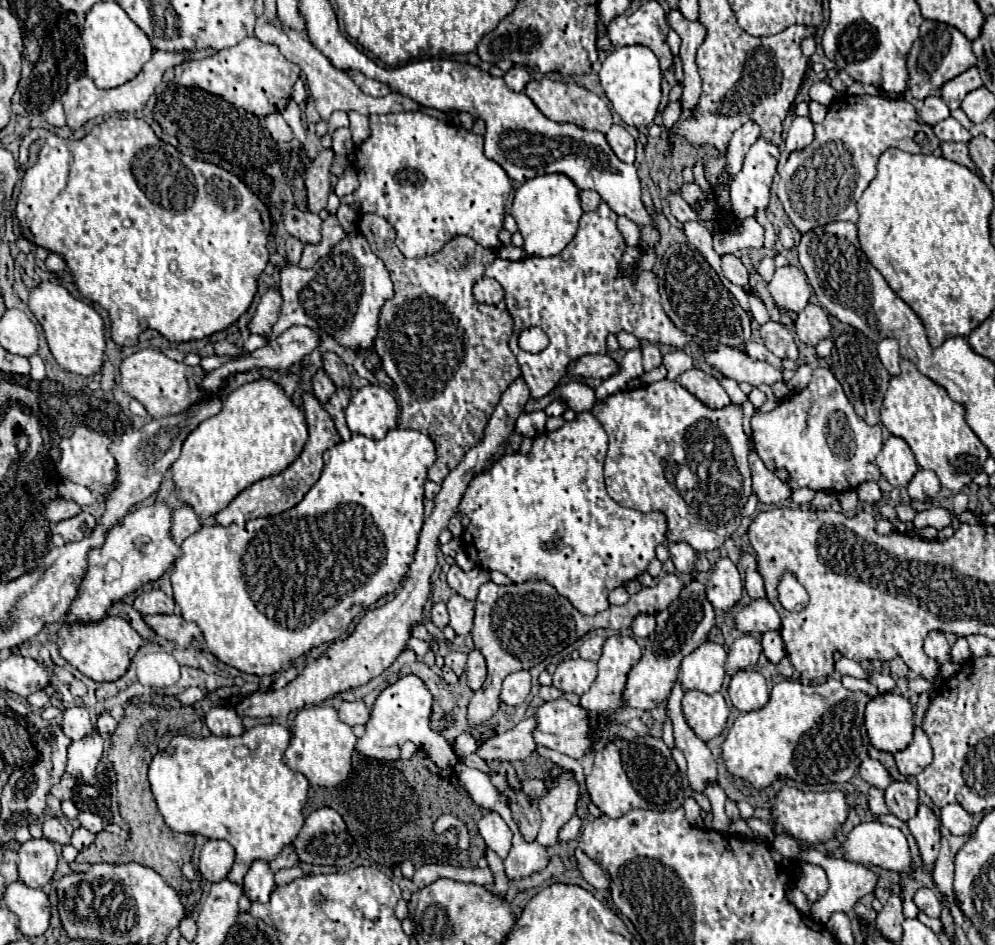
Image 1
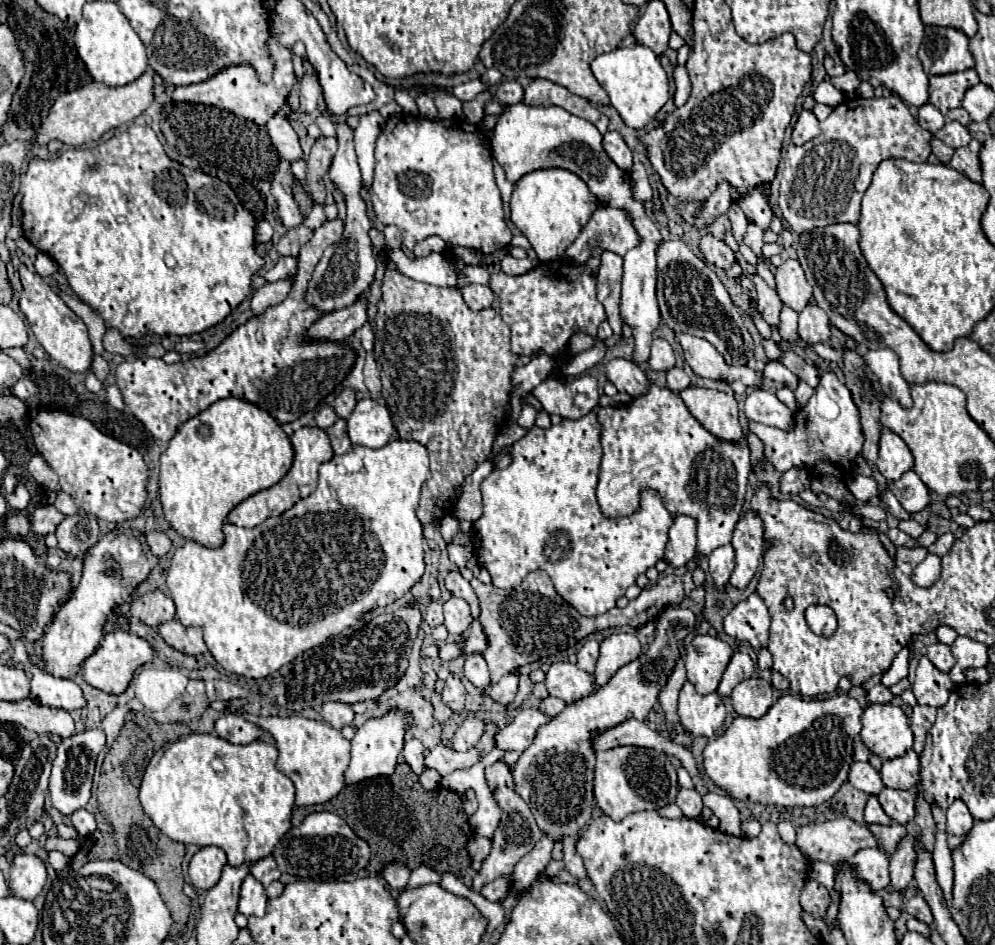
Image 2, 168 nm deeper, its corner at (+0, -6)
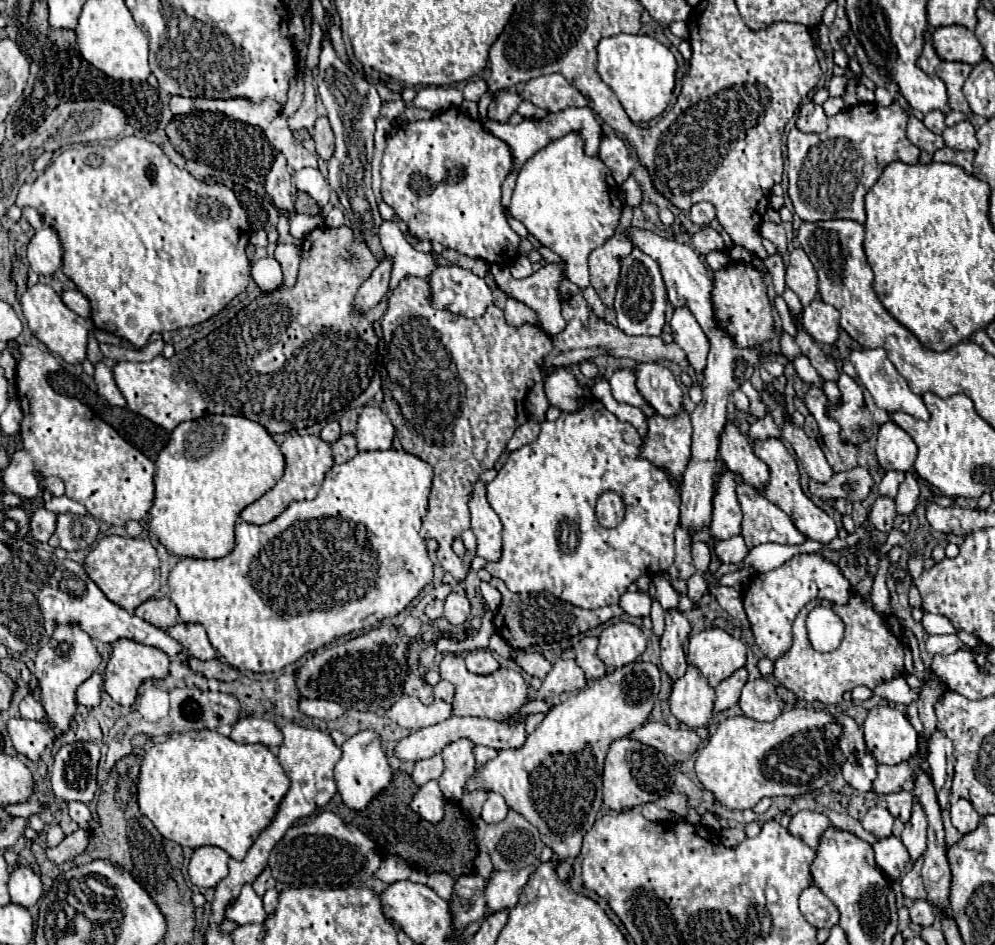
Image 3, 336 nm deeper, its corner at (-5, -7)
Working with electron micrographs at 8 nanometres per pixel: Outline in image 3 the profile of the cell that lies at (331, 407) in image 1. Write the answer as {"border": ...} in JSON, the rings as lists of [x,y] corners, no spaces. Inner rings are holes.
{"border":[[[343,434],[337,442],[331,444],[333,450],[333,458],[335,464],[343,464],[347,460],[351,460],[357,454],[357,446],[355,446],[355,436],[353,434]]]}

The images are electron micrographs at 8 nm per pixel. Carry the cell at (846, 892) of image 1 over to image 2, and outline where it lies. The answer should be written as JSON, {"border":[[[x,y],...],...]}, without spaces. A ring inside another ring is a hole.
{"border":[[[862,849],[846,863],[852,863],[852,871],[856,871],[856,879],[868,883],[872,891],[886,889],[890,885],[888,873],[888,853],[882,849]]]}

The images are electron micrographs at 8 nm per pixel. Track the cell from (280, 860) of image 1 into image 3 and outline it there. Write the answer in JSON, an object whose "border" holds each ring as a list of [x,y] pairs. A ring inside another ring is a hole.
{"border":[[[265,868],[265,870],[257,876],[257,880],[253,882],[253,890],[257,892],[257,896],[263,896],[269,888],[275,888],[275,880],[273,880],[269,868]]]}

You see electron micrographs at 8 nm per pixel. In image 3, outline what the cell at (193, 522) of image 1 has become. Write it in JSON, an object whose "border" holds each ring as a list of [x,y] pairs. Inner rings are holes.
{"border":[[[103,536],[101,542],[85,558],[87,576],[101,588],[101,592],[117,606],[133,612],[139,604],[159,592],[159,558],[149,538],[131,536]]]}

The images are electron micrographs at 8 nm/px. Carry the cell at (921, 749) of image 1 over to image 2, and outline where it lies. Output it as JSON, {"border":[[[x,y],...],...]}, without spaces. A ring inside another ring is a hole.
{"border":[[[908,749],[906,755],[884,761],[880,775],[886,787],[910,791],[920,779],[920,755],[914,749]]]}

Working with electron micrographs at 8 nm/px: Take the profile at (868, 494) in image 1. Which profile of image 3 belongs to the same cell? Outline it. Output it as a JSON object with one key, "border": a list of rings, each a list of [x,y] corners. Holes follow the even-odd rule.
{"border":[[[887,470],[887,472],[885,472],[885,476],[881,478],[881,484],[879,484],[879,494],[881,494],[881,496],[895,498],[895,496],[897,496],[897,490],[899,490],[901,480],[905,480],[905,474],[903,474],[903,472],[893,472],[893,470]]]}

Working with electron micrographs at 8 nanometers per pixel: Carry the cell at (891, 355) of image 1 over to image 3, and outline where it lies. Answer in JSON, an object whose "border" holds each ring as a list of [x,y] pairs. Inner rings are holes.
{"border":[[[875,348],[875,350],[855,350],[855,352],[851,352],[849,360],[853,362],[859,380],[869,390],[869,394],[873,396],[873,400],[875,400],[875,404],[879,408],[883,408],[887,414],[905,412],[905,414],[911,414],[913,418],[929,420],[929,412],[927,412],[925,404],[923,404],[923,398],[911,392],[907,380],[897,372],[897,368],[891,364],[891,360],[887,358],[887,354],[885,354],[883,348]]]}

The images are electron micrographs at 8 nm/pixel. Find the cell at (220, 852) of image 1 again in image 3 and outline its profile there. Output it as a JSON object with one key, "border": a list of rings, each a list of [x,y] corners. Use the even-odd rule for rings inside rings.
{"border":[[[201,846],[189,860],[189,878],[195,886],[217,886],[227,876],[229,854],[217,846]]]}

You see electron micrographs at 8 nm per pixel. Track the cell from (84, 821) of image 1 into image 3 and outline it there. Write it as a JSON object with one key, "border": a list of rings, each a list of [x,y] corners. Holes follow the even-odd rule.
{"border":[[[69,802],[69,816],[81,826],[81,828],[89,828],[89,820],[91,820],[91,812],[83,802]]]}

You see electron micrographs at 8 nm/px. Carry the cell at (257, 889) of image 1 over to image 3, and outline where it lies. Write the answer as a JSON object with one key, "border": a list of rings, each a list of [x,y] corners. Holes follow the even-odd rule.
{"border":[[[245,884],[241,894],[233,900],[233,904],[225,912],[225,920],[231,920],[235,924],[251,924],[251,922],[263,922],[265,910],[261,898],[255,894],[251,884]]]}

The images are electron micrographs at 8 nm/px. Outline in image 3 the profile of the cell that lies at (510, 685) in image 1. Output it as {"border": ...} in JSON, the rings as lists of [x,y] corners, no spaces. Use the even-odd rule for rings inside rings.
{"border":[[[445,654],[439,662],[439,676],[441,680],[447,680],[455,686],[455,700],[453,700],[453,714],[455,716],[479,716],[479,718],[491,718],[497,722],[505,722],[507,718],[515,716],[521,706],[529,702],[529,690],[527,682],[517,670],[511,668],[499,668],[489,676],[473,674],[465,668],[465,660],[459,654]]]}

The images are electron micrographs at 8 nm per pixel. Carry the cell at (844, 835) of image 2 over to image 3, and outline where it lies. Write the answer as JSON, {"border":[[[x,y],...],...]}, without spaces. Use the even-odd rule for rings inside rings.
{"border":[[[801,810],[795,816],[791,816],[791,822],[787,826],[787,830],[803,840],[809,848],[817,848],[821,834],[825,832],[825,828],[829,828],[831,822],[827,816],[823,816],[821,812],[809,812],[809,810]]]}

